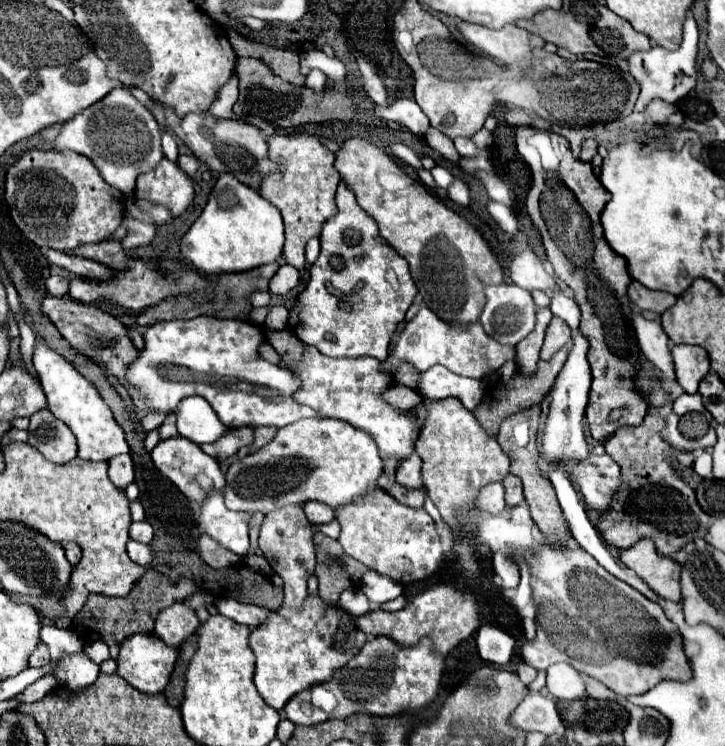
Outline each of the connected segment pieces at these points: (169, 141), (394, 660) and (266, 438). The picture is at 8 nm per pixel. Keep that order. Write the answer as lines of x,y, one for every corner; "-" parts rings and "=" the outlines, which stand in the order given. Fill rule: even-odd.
169,131
163,133
163,153
165,153
165,157
169,161
177,161
177,157
179,157
179,153
177,153
177,141
175,141
175,137
=
371,637
363,651
331,679
331,683
325,683
329,691
335,693
339,699
339,705
333,713
325,713
311,705
311,693
299,691
291,703
287,703
285,717
293,721
295,725
317,725
327,719
347,719
355,713
369,713
375,717
393,717
403,711
419,711
423,705
431,703
437,697
441,673
445,667
443,655
439,655
433,649
431,639
423,637
415,645
399,645
391,637
=
257,427
255,429
255,441
251,445
251,449
261,449
263,445
271,443
271,439
277,435
277,427

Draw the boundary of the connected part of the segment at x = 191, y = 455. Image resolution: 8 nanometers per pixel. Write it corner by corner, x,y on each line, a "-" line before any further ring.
185,437
159,441
159,445
151,451
151,457
153,457
155,467
165,477
169,477
187,499
191,499
195,503
201,503
211,491
223,491
223,487
225,487
225,477
223,477
223,473
219,469
217,459
203,453
203,449
197,443
193,443
193,441
185,439

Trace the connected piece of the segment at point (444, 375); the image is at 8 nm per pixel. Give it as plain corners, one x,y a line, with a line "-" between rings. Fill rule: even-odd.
435,365
427,373
419,373
417,393
421,395
421,403
415,409
411,409
411,415
415,417
419,429
423,427
427,417
427,403
457,397
465,405
465,409
473,411
473,407
477,407
483,399
481,381
459,377
449,369
445,369
443,365

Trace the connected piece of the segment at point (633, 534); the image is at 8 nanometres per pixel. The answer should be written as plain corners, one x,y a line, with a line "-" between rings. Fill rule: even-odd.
647,413
639,427
619,427
607,441
605,451
621,467
623,485
613,495
607,515
601,515
599,533
609,545
627,549
639,539
653,539
661,555
673,557
695,537
705,537
709,529
709,515
699,507
695,491
673,469
673,447
661,437
665,419

